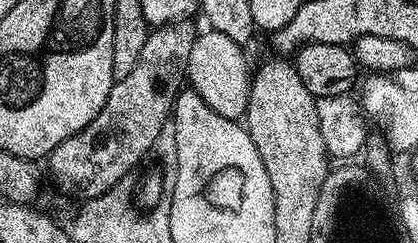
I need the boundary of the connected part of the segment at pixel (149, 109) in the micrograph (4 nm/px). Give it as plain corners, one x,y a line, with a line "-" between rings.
190,18
178,19
175,23
154,28
148,34
145,46
141,48
137,65
133,65
133,73
129,73
129,77
115,80
101,113
97,113
97,117
93,117
93,121
89,121
85,129
73,133
73,137
61,141
61,145
51,151
51,179
65,194
72,195
73,198
79,199
78,201
86,201
99,198
107,192
114,192
119,187
118,183
154,149
163,129
166,125
168,128
175,110
175,98
185,87
189,55
197,36
197,28
195,29
191,22

